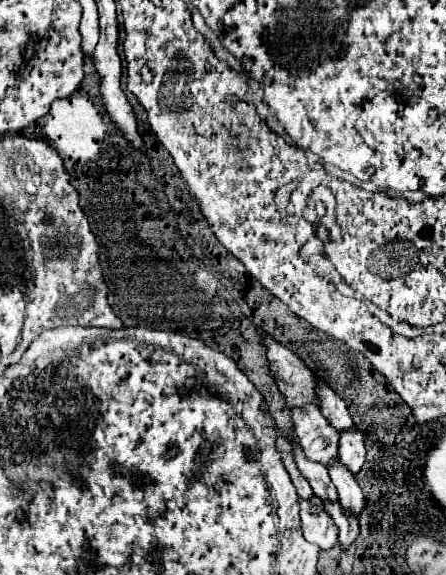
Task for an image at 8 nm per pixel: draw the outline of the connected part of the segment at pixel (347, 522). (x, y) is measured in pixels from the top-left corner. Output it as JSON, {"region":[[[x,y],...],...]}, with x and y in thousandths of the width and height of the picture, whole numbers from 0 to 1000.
{"region":[[[731,873],[726,883],[731,883],[735,897],[744,901],[744,908],[758,918],[758,939],[762,939],[758,946],[762,946],[762,953],[767,957],[780,957],[794,946],[794,939],[803,936],[803,925],[807,925],[803,922],[803,904],[794,897],[785,897],[785,894],[767,890],[767,883],[762,883],[758,873],[753,877]]]}

